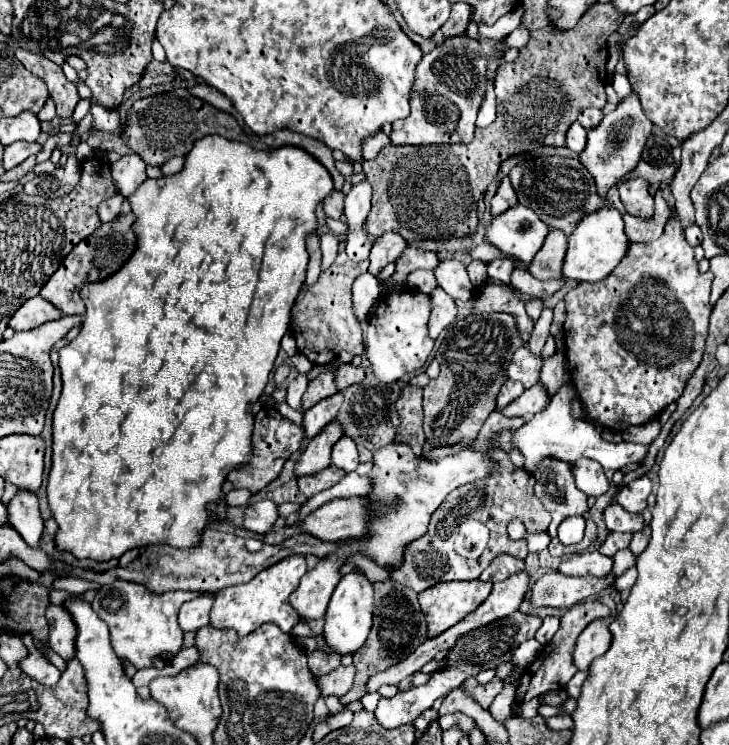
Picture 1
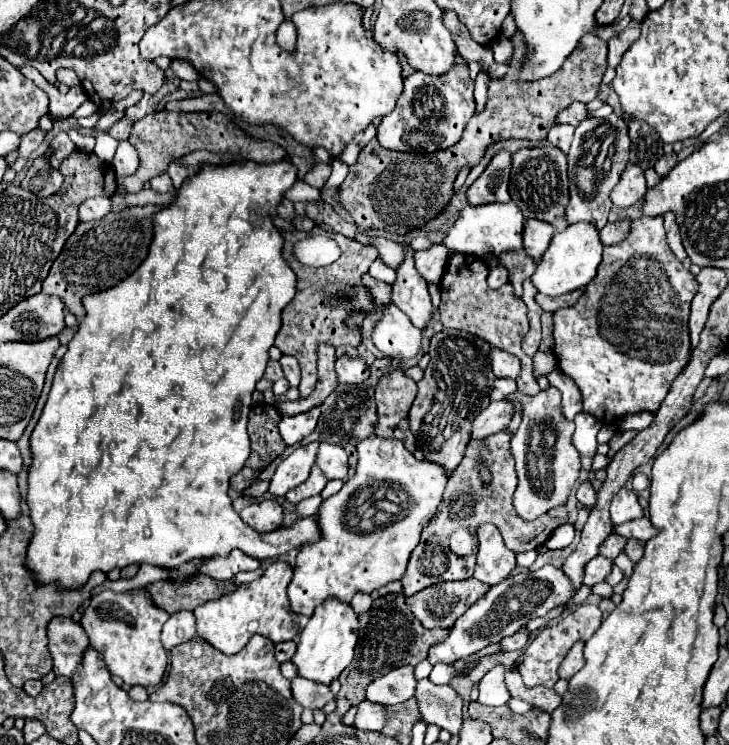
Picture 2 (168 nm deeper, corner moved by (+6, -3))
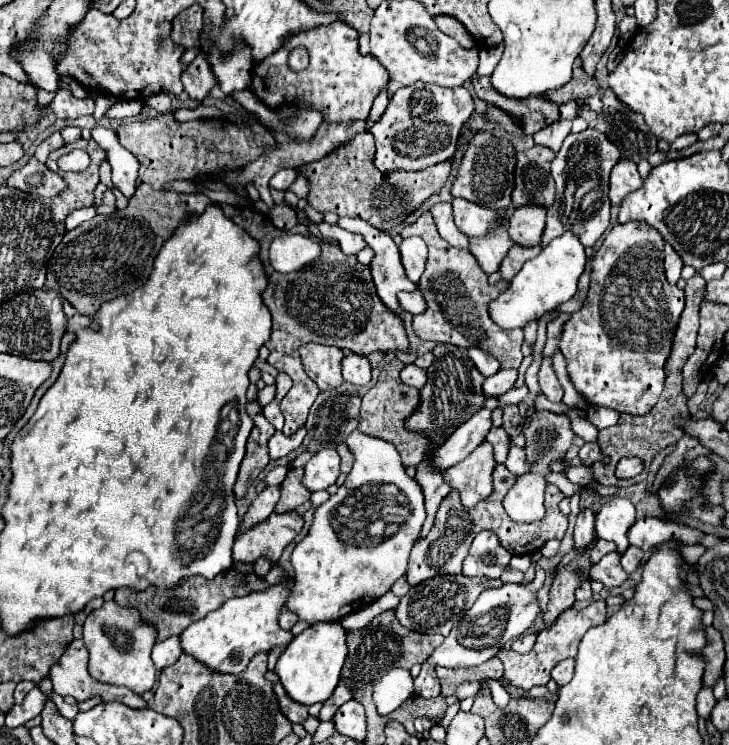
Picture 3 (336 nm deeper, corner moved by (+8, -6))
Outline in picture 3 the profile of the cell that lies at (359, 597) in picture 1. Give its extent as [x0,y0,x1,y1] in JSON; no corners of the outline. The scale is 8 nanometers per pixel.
[275,621,347,705]

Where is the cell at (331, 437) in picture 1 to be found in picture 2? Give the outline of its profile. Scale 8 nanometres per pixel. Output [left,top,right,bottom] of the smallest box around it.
[269,442,319,498]

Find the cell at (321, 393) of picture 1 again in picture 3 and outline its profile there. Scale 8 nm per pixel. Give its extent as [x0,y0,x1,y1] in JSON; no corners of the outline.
[299,343,343,391]

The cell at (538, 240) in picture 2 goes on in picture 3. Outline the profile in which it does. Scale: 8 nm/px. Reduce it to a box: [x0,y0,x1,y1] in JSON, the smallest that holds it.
[509,207,545,247]

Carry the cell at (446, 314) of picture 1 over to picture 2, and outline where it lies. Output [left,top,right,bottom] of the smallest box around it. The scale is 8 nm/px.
[391,250,431,328]

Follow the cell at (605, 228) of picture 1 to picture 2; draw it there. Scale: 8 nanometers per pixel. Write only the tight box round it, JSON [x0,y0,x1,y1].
[531,222,603,296]

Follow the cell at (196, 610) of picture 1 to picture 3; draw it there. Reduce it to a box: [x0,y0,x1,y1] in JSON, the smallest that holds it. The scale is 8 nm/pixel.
[151,637,183,669]

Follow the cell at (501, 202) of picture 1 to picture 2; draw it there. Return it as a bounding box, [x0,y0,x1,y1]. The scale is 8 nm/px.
[467,150,511,206]

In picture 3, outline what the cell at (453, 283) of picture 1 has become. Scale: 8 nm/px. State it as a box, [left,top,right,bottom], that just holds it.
[399,237,427,283]

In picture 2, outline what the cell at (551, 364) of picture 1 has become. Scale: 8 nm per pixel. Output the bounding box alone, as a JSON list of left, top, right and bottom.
[511,386,579,520]

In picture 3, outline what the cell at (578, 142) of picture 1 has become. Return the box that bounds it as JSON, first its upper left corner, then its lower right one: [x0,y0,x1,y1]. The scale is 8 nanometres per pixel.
[533,121,571,151]

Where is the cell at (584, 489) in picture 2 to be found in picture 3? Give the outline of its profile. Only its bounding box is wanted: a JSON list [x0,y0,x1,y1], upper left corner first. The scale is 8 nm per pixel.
[575,509,595,549]

